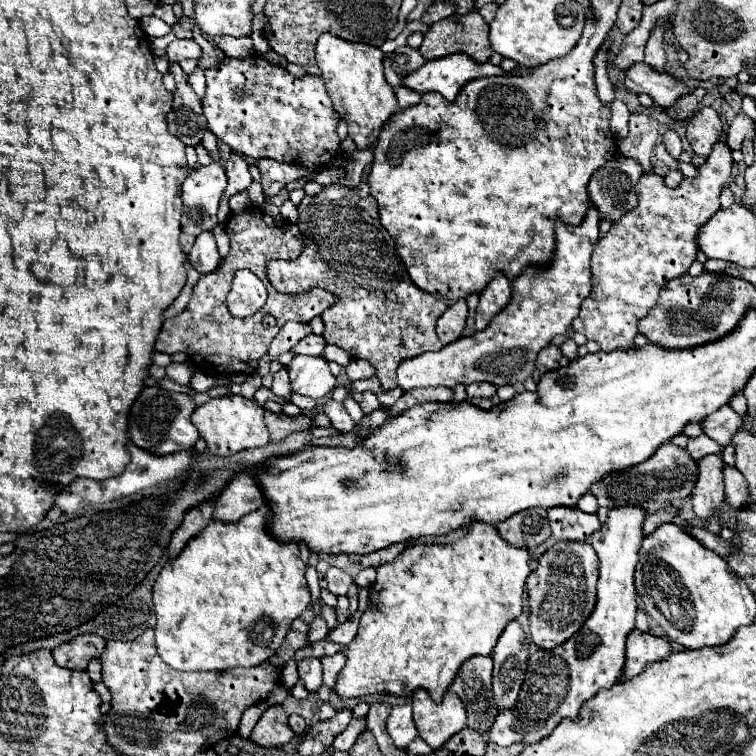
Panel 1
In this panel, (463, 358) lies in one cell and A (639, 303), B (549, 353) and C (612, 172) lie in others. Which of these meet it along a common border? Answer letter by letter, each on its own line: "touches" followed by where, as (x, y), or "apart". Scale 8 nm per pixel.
A: touches (590, 284)
B: touches (537, 356)
C: touches (596, 210)

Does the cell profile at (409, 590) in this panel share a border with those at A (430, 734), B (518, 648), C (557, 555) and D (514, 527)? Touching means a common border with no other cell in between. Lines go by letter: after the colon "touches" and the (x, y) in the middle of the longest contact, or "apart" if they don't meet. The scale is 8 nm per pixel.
A: touches (429, 695)
B: touches (500, 635)
C: touches (526, 578)
D: touches (507, 541)

